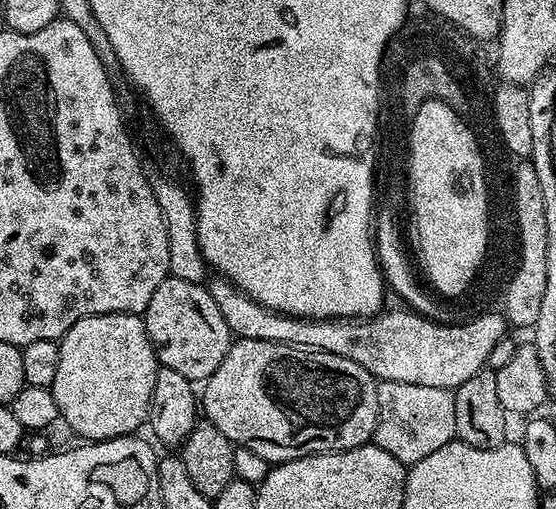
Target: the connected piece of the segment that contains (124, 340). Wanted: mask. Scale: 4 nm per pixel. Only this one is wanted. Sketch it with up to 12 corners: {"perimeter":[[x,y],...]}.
{"perimeter":[[142,317],[82,318],[51,391],[87,442],[148,421],[161,368]]}

